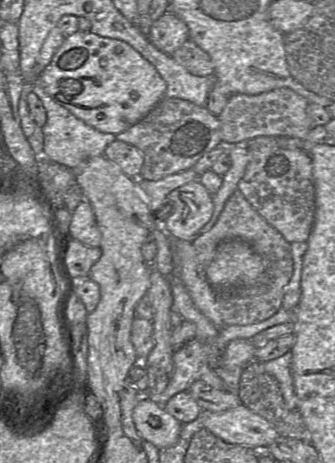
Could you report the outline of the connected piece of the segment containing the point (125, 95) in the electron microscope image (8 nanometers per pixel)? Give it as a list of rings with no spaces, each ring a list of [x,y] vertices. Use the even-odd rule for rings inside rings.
[[[92,32],[67,36],[39,76],[47,94],[103,133],[118,135],[141,121],[164,97],[166,82],[128,43]]]

